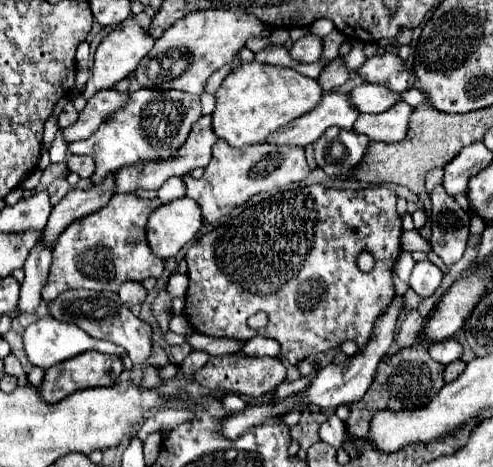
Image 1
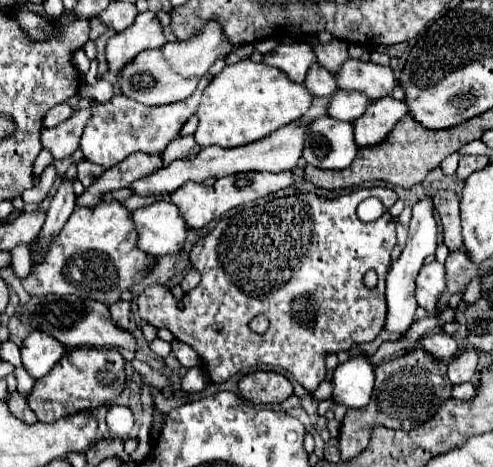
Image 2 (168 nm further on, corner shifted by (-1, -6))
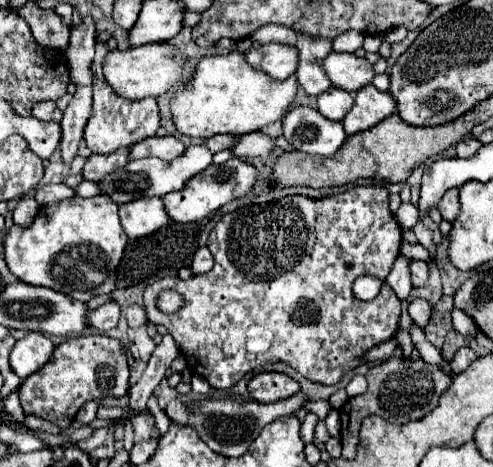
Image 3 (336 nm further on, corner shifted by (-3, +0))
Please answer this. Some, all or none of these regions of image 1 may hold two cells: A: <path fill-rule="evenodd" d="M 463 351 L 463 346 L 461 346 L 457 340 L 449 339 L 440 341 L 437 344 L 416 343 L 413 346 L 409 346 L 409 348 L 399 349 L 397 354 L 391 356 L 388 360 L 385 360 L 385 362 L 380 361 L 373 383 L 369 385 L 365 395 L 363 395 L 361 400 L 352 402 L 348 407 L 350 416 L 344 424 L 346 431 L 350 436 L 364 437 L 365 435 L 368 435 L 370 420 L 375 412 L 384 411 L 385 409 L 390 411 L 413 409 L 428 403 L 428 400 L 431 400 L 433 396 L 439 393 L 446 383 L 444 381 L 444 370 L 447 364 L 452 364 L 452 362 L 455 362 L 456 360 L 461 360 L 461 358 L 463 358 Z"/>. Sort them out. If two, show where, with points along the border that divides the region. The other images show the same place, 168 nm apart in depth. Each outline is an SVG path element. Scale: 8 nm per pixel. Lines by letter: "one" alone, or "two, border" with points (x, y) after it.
A: two, border (427, 344), (427, 352), (436, 361), (445, 366)

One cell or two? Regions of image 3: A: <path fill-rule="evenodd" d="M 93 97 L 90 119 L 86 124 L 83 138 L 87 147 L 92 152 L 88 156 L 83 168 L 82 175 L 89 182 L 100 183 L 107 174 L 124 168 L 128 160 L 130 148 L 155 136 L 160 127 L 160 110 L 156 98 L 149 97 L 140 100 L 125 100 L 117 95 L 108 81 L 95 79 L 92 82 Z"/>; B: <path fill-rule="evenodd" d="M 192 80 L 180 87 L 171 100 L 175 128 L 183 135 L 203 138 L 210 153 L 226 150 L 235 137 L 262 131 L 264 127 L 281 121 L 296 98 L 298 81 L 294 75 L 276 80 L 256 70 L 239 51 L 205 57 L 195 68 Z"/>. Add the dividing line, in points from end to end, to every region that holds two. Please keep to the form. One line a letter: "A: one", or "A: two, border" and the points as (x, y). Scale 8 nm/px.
A: two, border (129, 149), (127, 147), (120, 147), (111, 154), (92, 153)
B: two, border (234, 137), (231, 134), (219, 133), (205, 139)

